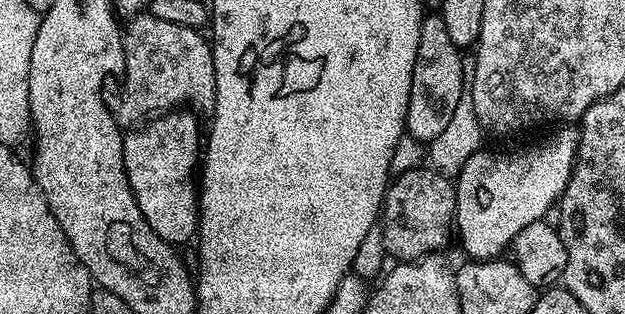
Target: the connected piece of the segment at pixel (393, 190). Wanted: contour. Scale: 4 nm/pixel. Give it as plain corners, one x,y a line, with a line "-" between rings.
431,168
405,170
390,181
386,192
379,225
385,241
385,252
390,259
411,262
426,254
444,251
455,234
457,191
454,183

